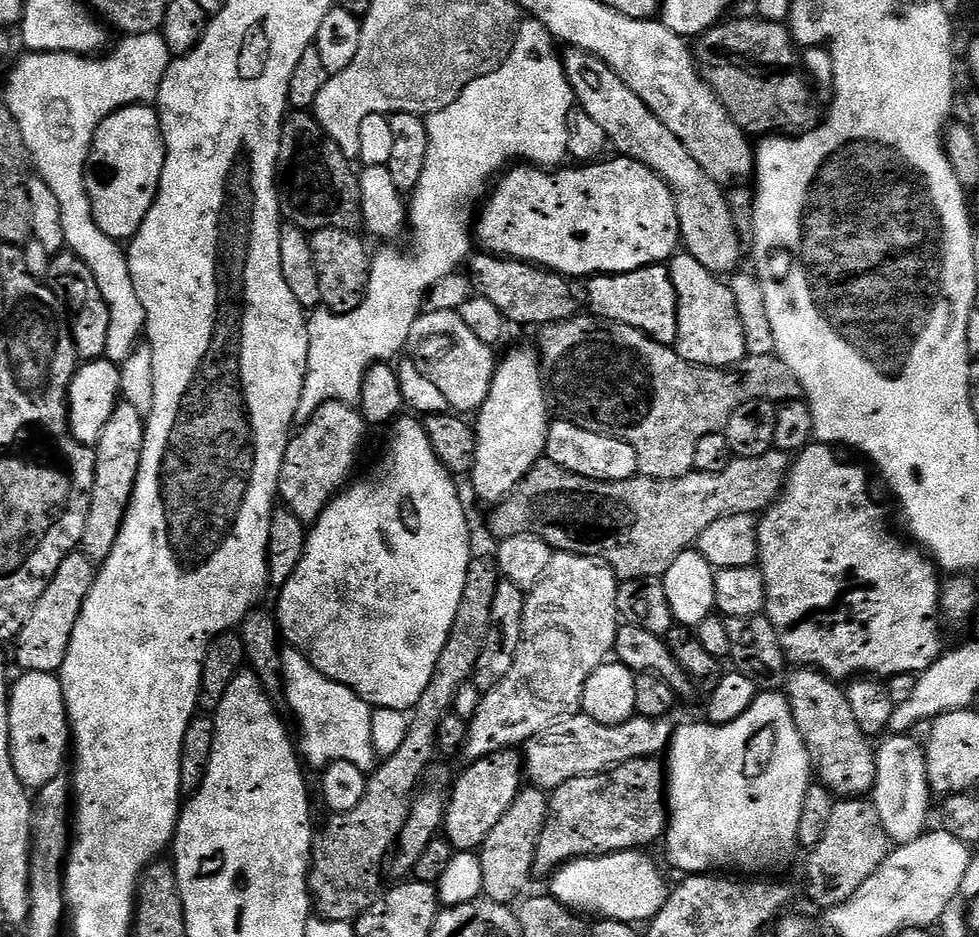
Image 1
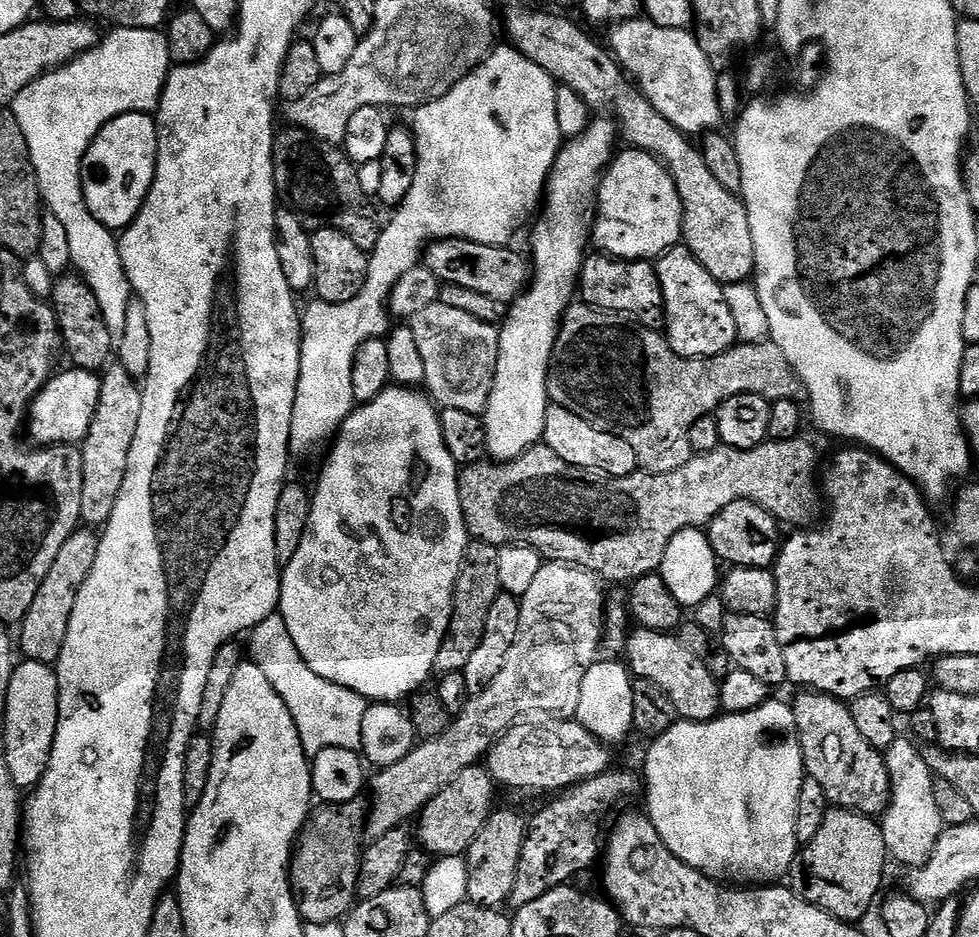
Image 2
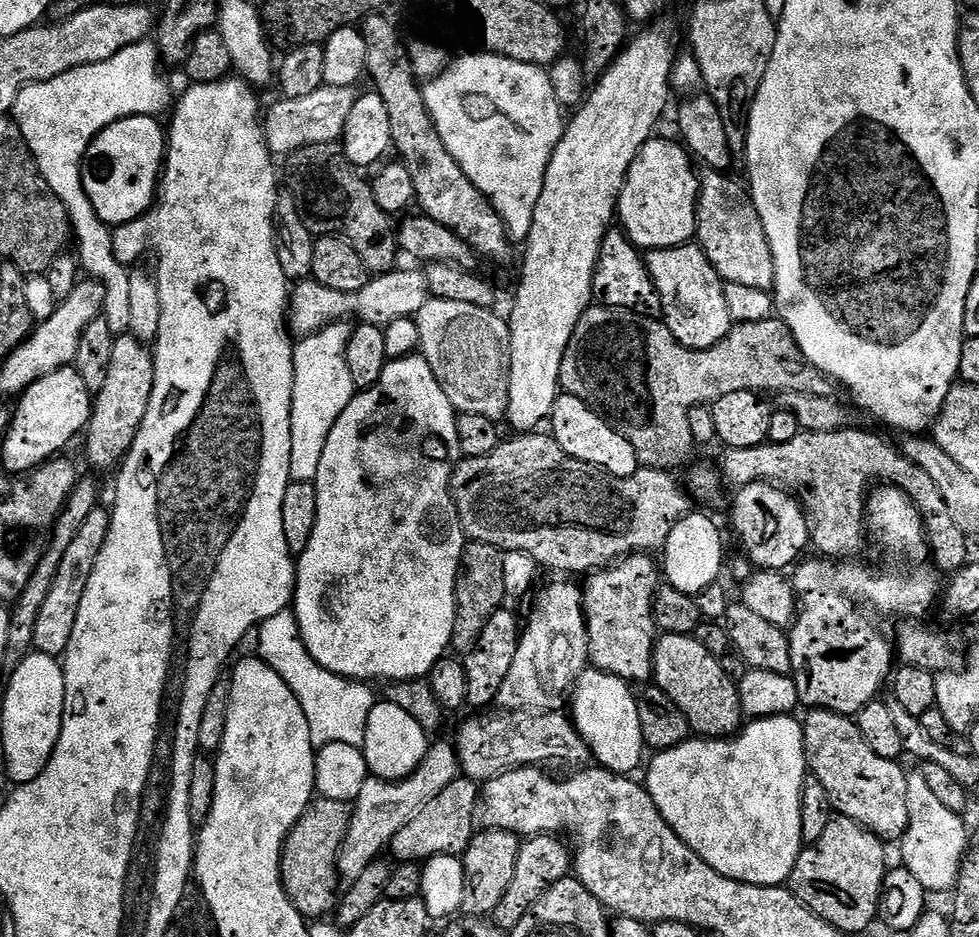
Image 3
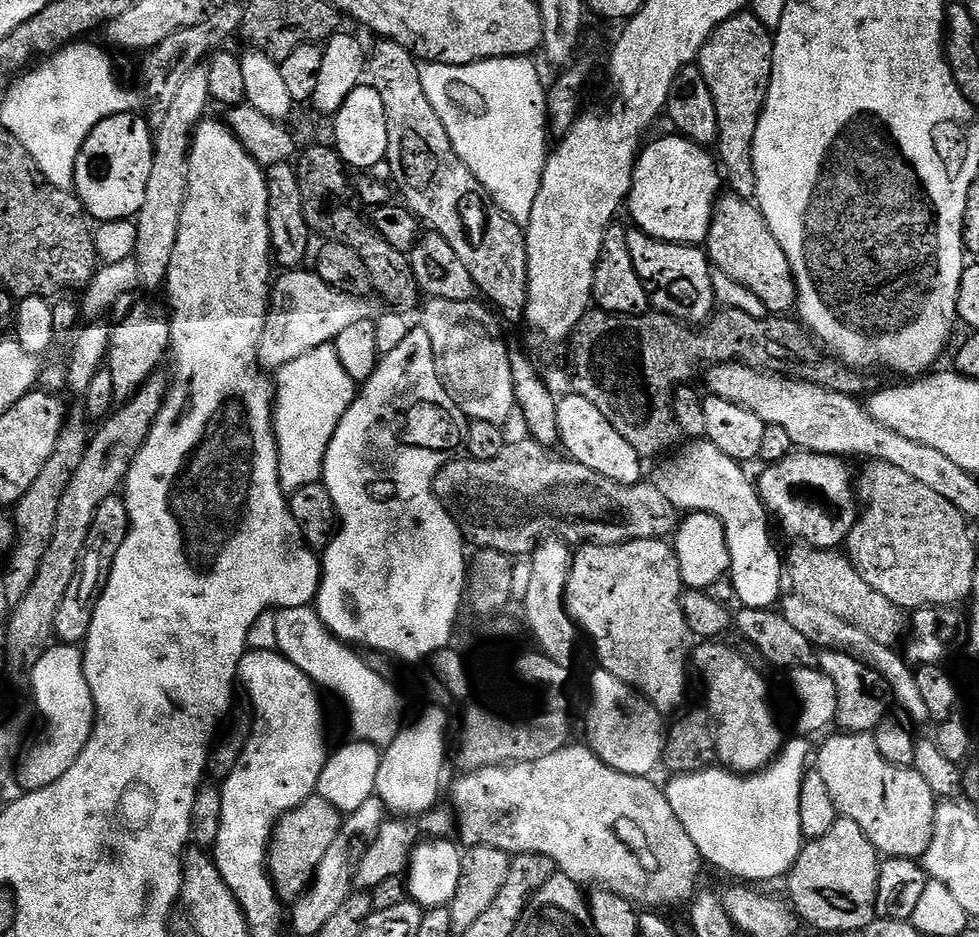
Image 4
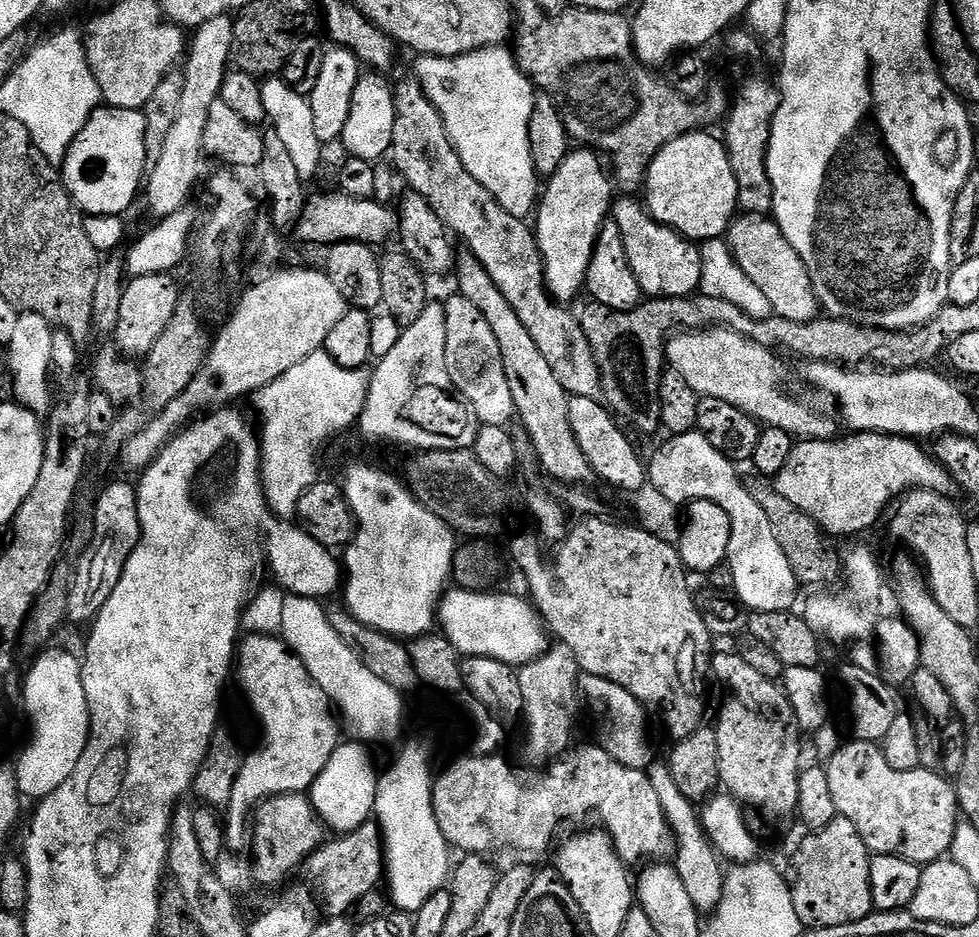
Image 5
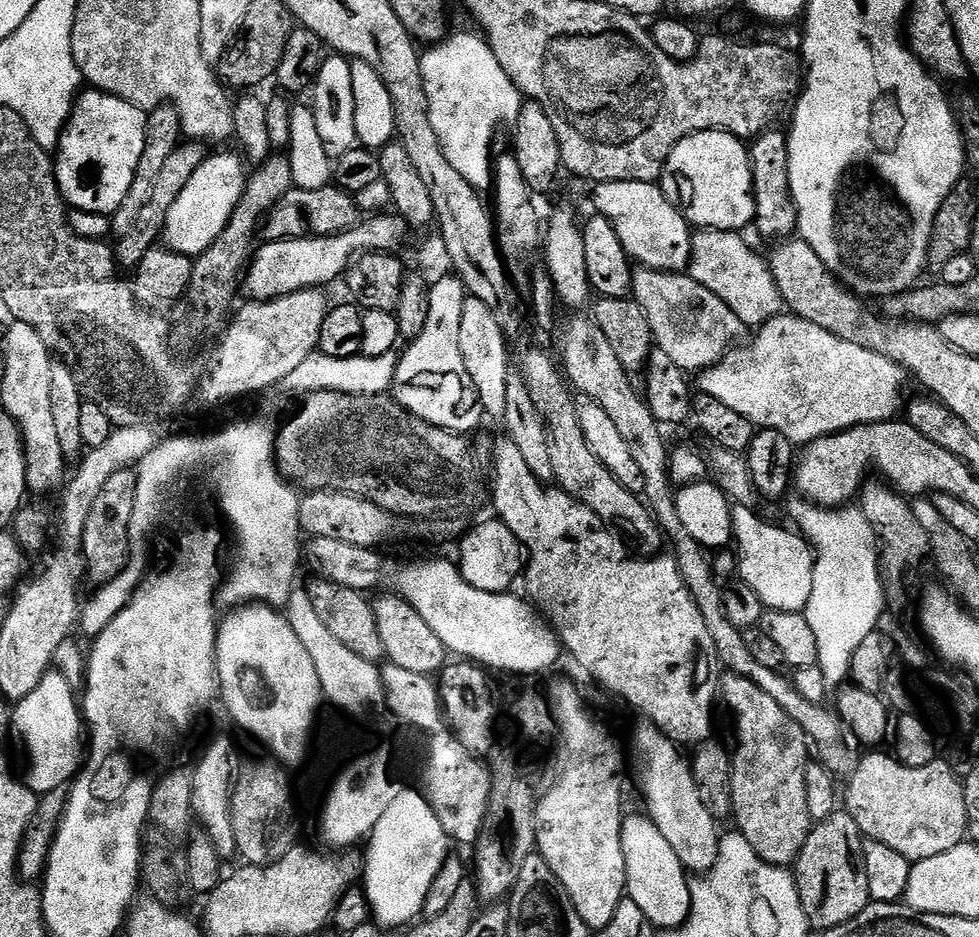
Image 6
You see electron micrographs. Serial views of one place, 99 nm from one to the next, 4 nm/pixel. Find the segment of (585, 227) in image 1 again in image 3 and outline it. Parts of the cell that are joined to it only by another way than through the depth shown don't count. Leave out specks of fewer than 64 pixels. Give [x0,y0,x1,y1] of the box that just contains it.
[619,140,700,250]

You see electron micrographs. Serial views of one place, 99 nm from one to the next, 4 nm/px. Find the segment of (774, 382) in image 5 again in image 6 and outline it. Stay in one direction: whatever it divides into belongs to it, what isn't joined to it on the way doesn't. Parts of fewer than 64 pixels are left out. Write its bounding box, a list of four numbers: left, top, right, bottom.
[631,267,746,374]

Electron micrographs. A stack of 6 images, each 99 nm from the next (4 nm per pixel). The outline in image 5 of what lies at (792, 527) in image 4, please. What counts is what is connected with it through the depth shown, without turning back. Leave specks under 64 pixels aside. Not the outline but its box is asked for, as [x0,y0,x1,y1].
[774,431,961,537]

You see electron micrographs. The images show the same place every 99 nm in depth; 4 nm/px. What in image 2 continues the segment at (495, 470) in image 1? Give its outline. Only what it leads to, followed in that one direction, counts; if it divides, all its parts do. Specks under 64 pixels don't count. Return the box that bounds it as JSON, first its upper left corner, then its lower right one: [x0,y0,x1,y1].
[482,119,618,461]

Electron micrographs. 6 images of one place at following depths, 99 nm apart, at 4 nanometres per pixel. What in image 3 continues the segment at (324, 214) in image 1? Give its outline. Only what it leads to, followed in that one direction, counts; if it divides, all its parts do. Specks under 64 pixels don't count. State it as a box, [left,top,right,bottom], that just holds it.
[282,143,398,274]

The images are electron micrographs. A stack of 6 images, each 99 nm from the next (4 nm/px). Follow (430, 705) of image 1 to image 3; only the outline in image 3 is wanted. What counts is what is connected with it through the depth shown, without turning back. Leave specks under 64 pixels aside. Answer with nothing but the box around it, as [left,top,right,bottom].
[280,540,506,918]

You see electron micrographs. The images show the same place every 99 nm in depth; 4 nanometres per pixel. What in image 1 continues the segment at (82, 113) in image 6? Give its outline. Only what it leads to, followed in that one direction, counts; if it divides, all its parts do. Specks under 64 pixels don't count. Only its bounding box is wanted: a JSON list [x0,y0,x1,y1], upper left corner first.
[84,104,164,242]

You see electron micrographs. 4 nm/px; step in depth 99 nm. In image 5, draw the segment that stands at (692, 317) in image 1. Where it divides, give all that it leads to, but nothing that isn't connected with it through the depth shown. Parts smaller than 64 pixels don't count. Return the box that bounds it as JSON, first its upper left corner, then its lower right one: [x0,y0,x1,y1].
[610,196,702,298]

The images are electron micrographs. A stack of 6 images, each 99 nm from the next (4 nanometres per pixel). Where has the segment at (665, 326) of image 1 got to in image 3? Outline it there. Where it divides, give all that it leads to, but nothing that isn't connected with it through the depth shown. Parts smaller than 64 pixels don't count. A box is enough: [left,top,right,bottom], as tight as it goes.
[592,230,660,317]

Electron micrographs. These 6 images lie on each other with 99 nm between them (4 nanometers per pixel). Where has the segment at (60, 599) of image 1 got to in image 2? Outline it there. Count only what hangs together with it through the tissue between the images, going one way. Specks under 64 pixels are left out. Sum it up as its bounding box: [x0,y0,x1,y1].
[18,526,100,666]

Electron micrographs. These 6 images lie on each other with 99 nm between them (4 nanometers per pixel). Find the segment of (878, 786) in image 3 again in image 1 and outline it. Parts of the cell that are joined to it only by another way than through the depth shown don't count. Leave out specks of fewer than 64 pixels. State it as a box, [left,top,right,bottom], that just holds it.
[786,667,876,798]

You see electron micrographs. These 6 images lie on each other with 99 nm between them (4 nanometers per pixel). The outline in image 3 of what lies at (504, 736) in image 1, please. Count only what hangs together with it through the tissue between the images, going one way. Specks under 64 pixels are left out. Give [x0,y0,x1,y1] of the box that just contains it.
[336,584,589,885]

